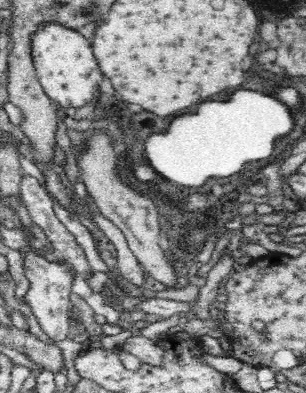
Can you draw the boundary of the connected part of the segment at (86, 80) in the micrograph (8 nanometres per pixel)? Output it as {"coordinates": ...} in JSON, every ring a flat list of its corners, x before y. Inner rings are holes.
{"coordinates":[[47,24,39,28,34,35,32,56,37,81,55,105,81,109,99,97,103,75,91,53,91,43,79,32,57,24]]}

